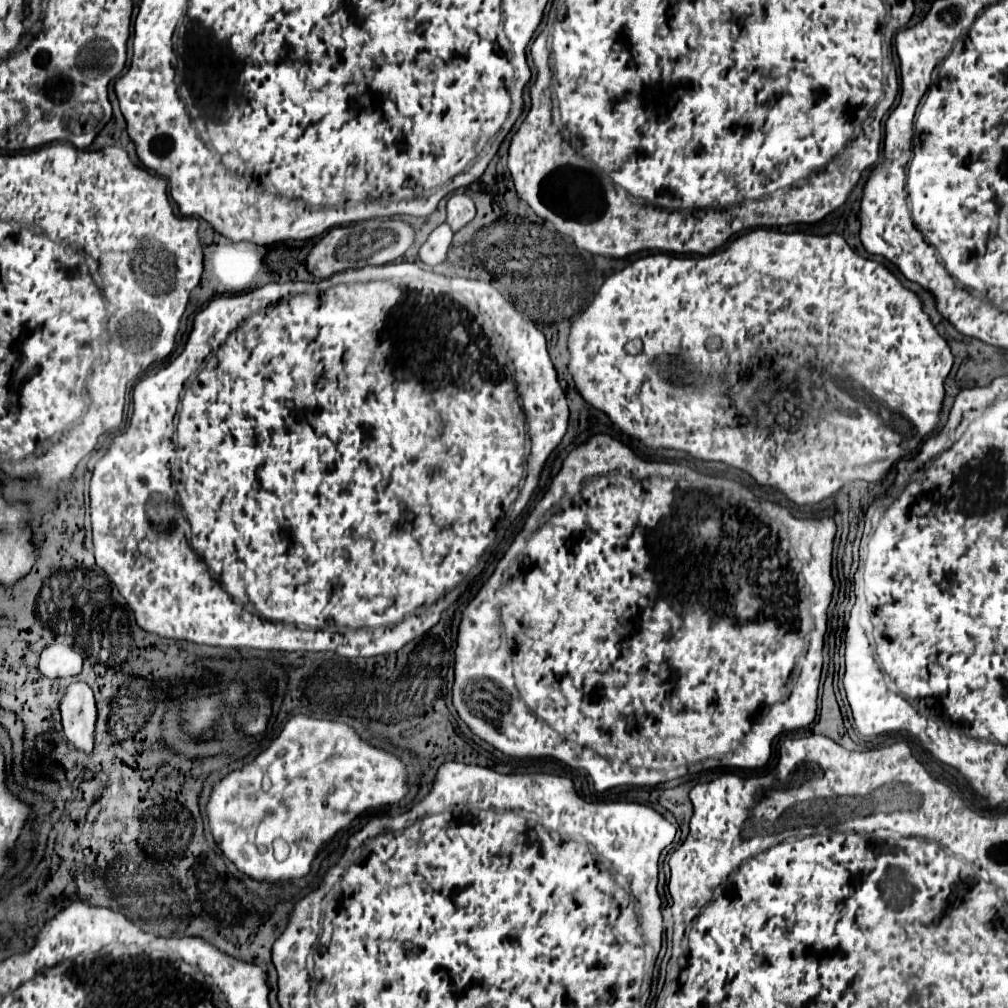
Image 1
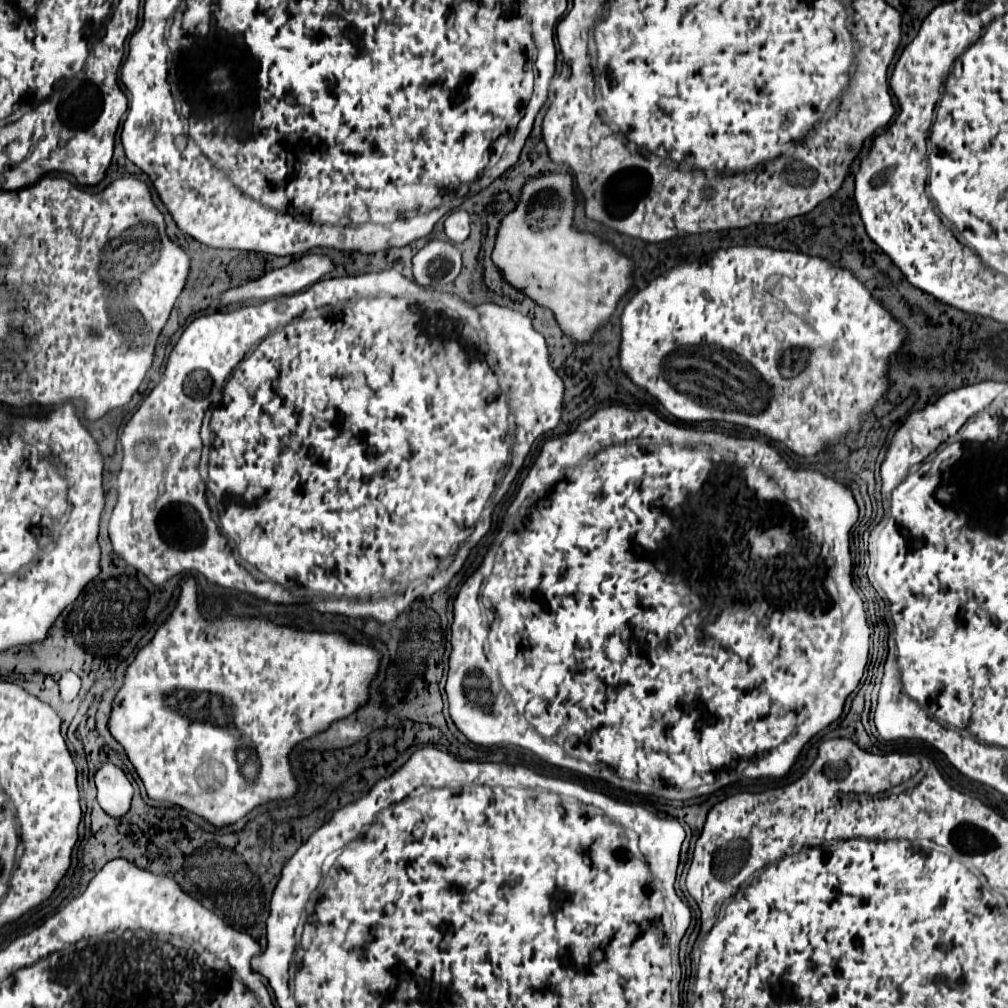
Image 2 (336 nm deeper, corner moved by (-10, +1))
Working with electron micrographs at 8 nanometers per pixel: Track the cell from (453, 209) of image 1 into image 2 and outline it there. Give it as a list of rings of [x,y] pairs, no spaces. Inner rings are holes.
[[[453,210],[445,220],[445,236],[453,244],[461,244],[469,236],[469,214],[465,210]]]

